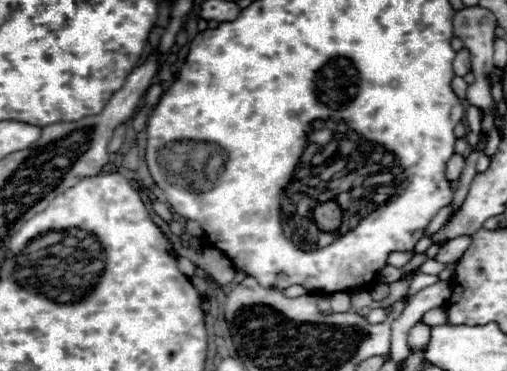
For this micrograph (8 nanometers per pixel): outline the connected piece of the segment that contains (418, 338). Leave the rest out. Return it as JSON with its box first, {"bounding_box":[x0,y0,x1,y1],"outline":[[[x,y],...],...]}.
{"bounding_box":[408,321,430,349],"outline":[[[418,321],[410,333],[408,333],[408,347],[410,349],[424,349],[430,343],[430,325],[426,325],[424,321]]]}

